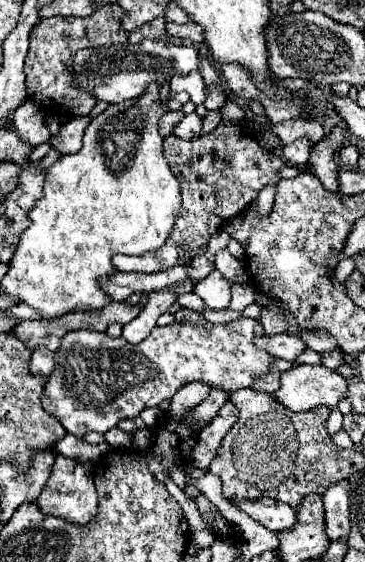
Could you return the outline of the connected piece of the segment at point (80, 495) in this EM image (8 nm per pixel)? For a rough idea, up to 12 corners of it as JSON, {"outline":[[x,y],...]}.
{"outline":[[58,453],[36,503],[78,525],[96,517],[92,471]]}

